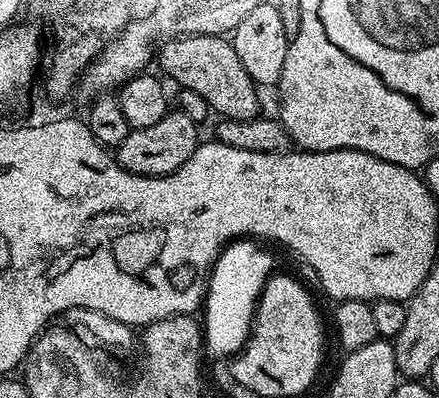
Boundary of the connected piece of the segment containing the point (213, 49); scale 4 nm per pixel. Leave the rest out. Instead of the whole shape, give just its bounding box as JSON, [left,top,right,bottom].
[157,36,260,121]

